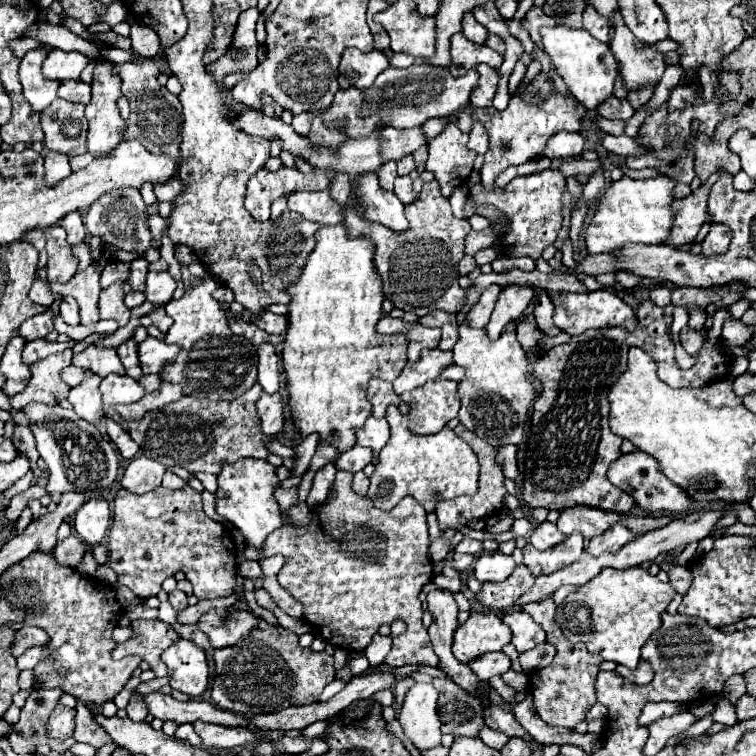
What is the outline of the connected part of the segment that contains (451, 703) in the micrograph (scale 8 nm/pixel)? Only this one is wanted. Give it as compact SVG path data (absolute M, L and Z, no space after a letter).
M435 678L433 686L439 690L437 712L443 724L441 732L453 736L479 736L479 730L485 726L479 700L451 680Z

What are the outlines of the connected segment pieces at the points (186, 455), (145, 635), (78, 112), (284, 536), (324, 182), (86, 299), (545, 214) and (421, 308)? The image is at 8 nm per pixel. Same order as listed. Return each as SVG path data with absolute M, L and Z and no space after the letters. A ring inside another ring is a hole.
M255 382L251 390L241 394L233 402L211 402L207 398L185 396L179 402L171 402L161 410L147 412L141 422L129 428L131 438L139 444L141 454L157 458L167 468L183 466L189 472L209 472L217 474L221 462L235 462L239 458L267 458L267 440L275 436L265 436L259 426L255 400L263 388Z
M135 620L135 622L131 622L131 626L135 630L135 636L131 640L119 644L113 652L113 658L121 660L123 656L137 654L151 666L151 670L155 672L157 678L167 676L167 668L161 662L161 654L169 644L177 642L181 636L175 632L175 628L171 628L171 624L165 624L159 620L157 622Z
M57 98L53 104L49 104L49 108L45 108L45 112L41 112L41 128L45 132L45 144L49 150L65 152L67 156L87 152L85 106Z
M337 472L333 482L335 498L331 502L319 504L311 510L311 522L303 528L283 526L277 532L271 532L265 538L265 548L261 552L265 556L283 554L285 566L279 572L279 584L303 604L305 620L319 628L321 638L337 648L347 652L363 652L375 630L381 624L391 624L395 618L407 620L407 632L393 636L391 652L387 654L389 666L405 666L405 664L427 664L437 666L439 658L433 652L427 628L421 622L421 588L433 578L433 562L429 558L429 534L427 534L427 512L413 498L403 498L391 512L383 512L371 504L365 496L357 496L351 490L353 474Z
M283 166L277 172L259 170L251 176L247 184L245 208L257 222L265 222L271 216L271 204L275 198L295 192L295 190L325 190L333 180L335 172L313 168L313 172L303 174L299 170Z
M91 249L91 257L93 264L87 270L77 272L69 282L65 284L51 283L47 280L47 269L40 270L38 276L44 282L47 282L53 293L61 296L73 296L81 308L81 324L95 324L99 320L99 312L97 312L97 300L99 300L99 292L101 292L101 272L103 268L97 266L97 260L101 258L101 250ZM89 310L89 312L83 312Z
M543 170L537 174L529 174L529 176L517 176L505 188L487 190L481 184L477 184L471 188L471 196L475 200L475 206L493 204L507 214L507 218L511 222L511 230L501 240L505 256L529 256L529 258L537 260L541 256L543 248L553 244L561 230L563 188L565 188L565 178L559 170Z
M437 182L423 184L419 200L405 206L409 230L395 232L359 216L355 208L345 208L345 228L349 238L367 236L375 244L373 264L383 282L383 296L403 312L425 316L433 310L457 312L465 304L465 290L459 286L457 264L465 256L463 244L471 226L453 216L449 202L441 196Z

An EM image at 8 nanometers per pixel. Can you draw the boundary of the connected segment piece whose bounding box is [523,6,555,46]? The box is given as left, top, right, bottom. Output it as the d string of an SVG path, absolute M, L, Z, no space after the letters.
M533 6L523 18L523 28L531 34L531 40L535 42L535 46L541 46L541 36L539 36L541 26L555 26L555 20L551 16L545 16L541 8Z

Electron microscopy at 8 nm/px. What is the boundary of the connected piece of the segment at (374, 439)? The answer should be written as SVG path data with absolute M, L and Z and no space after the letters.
M369 416L367 422L361 428L357 428L355 436L357 436L359 446L365 446L365 448L371 448L373 452L379 452L389 440L389 424L385 418Z

